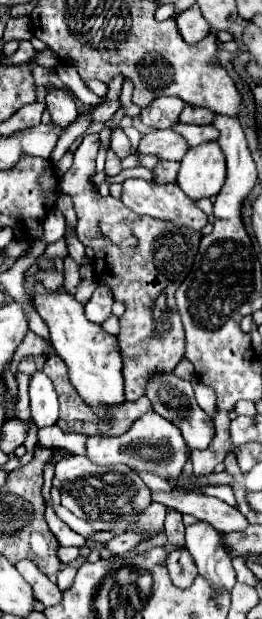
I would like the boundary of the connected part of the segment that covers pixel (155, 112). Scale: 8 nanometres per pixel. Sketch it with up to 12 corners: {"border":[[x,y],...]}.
{"border":[[156,98],[140,118],[150,128],[172,128],[184,102]]}

